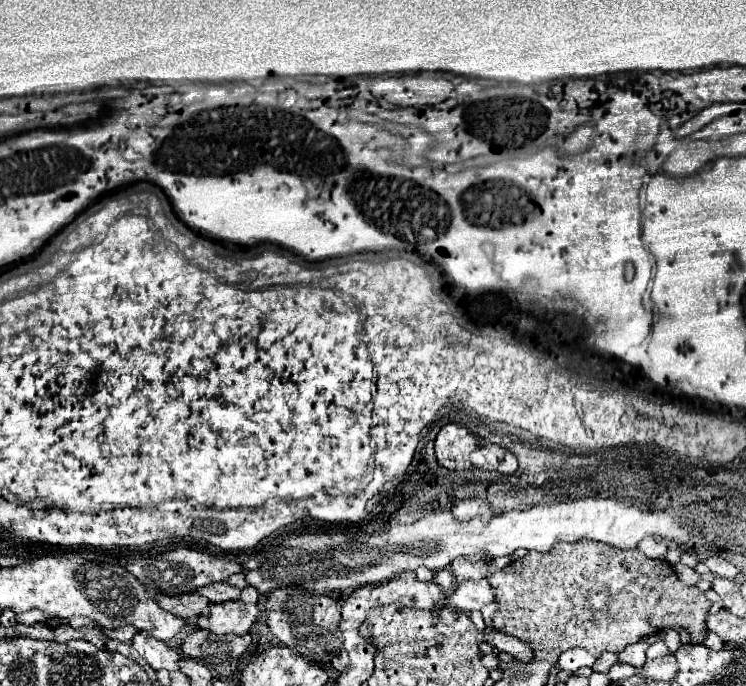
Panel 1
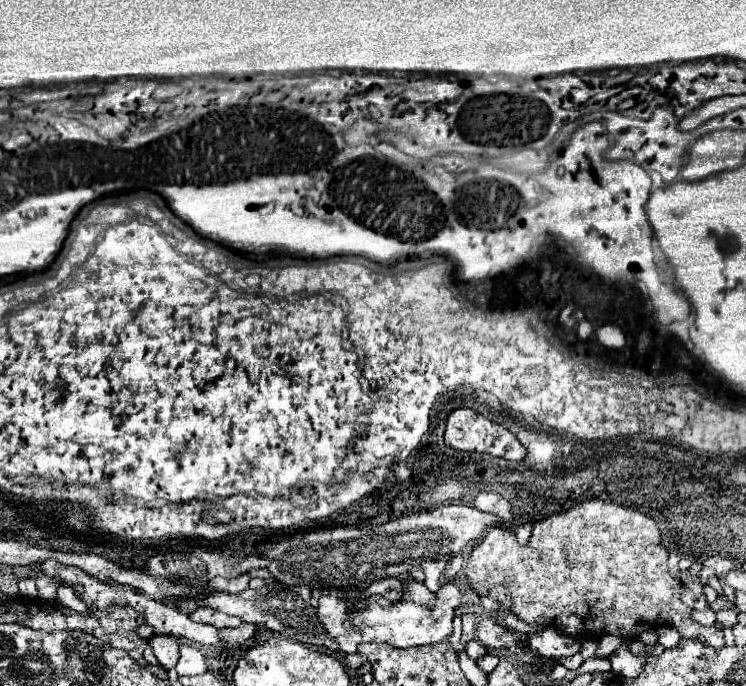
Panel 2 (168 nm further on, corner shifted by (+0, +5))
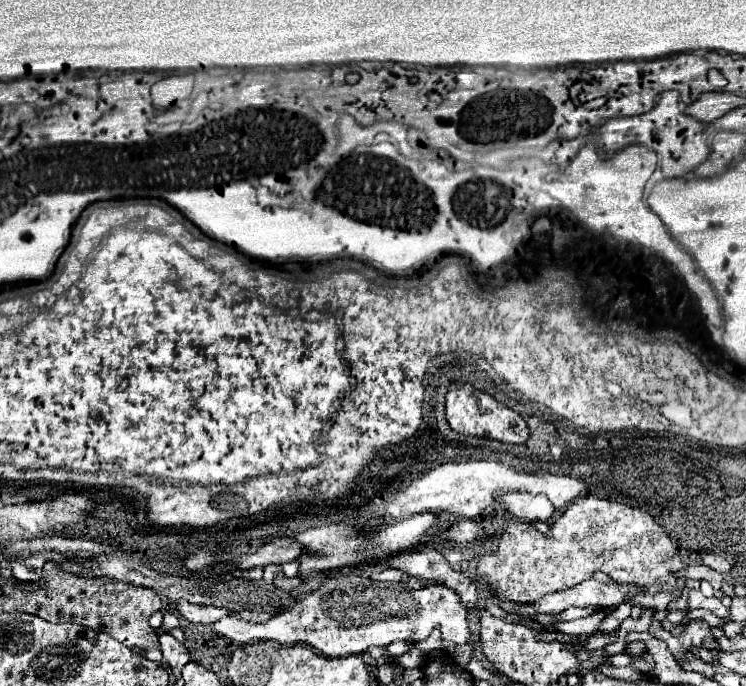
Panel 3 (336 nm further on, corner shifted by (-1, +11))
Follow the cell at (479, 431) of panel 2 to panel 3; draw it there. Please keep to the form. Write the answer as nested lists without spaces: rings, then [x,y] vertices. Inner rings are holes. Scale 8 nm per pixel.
[[[451,384],[447,392],[447,420],[451,428],[459,434],[477,434],[477,436],[491,434],[493,440],[509,444],[523,444],[529,438],[529,428],[519,412],[503,406],[491,394],[481,392],[479,388],[473,388],[469,384]]]

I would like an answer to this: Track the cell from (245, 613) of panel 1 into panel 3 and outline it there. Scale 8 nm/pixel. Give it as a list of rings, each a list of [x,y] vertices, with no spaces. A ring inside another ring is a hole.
[[[179,600],[175,602],[175,608],[177,612],[193,622],[193,624],[213,624],[217,620],[221,620],[223,616],[227,616],[227,610],[225,608],[217,608],[217,606],[195,606],[195,604],[189,604],[187,600]]]

